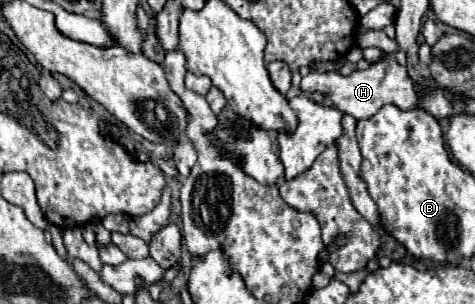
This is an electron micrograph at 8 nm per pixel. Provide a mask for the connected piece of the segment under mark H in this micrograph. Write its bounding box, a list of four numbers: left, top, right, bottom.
[301,59,455,119]

